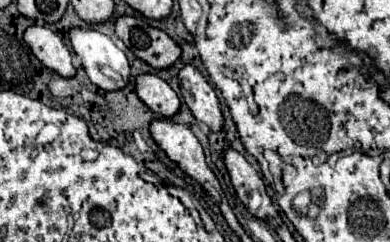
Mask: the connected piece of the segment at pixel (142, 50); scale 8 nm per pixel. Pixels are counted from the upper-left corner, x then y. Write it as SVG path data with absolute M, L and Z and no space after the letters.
M119 16L115 34L143 62L153 68L169 68L181 56L181 48L159 28L149 26L143 18Z

